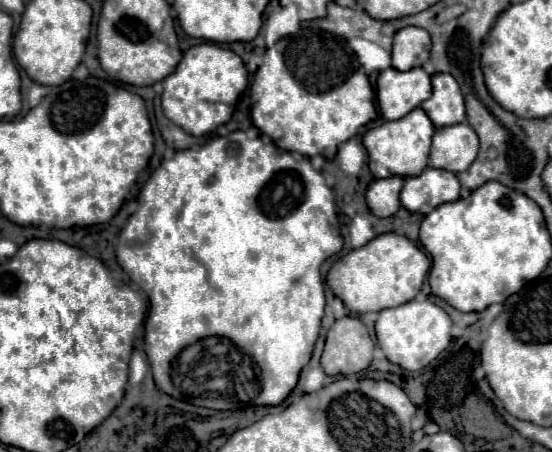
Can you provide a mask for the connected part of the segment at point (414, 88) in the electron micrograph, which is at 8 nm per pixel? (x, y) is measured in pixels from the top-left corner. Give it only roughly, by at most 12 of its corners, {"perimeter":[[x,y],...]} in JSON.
{"perimeter":[[389,67],[375,93],[382,118],[401,119],[429,99],[421,67]]}

